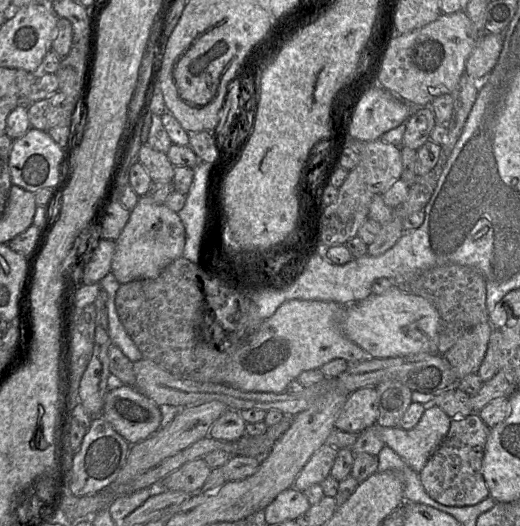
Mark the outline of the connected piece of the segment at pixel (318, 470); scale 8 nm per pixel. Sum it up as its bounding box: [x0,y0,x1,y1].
[293,444,338,491]

